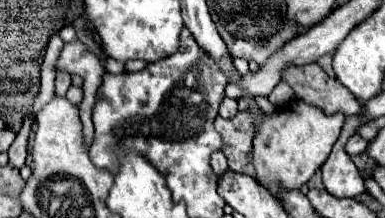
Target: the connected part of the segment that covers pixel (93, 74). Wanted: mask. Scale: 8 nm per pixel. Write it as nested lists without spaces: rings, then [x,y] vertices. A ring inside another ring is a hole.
[[[71,41],[63,47],[55,71],[65,71],[71,75],[81,75],[83,77],[83,101],[81,101],[81,123],[83,123],[83,145],[89,149],[93,141],[93,121],[91,121],[91,109],[95,103],[95,93],[101,85],[101,77],[105,73],[99,57],[89,51],[81,41]]]

